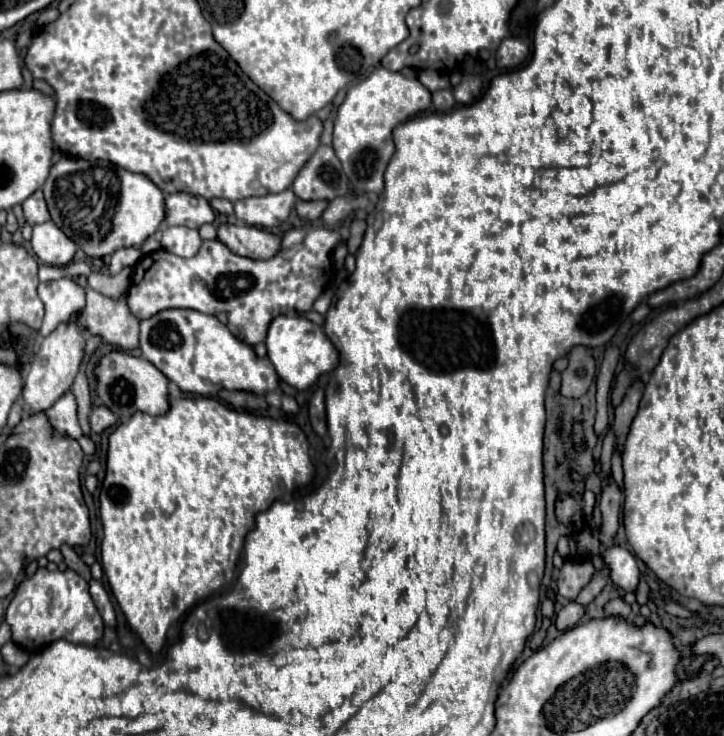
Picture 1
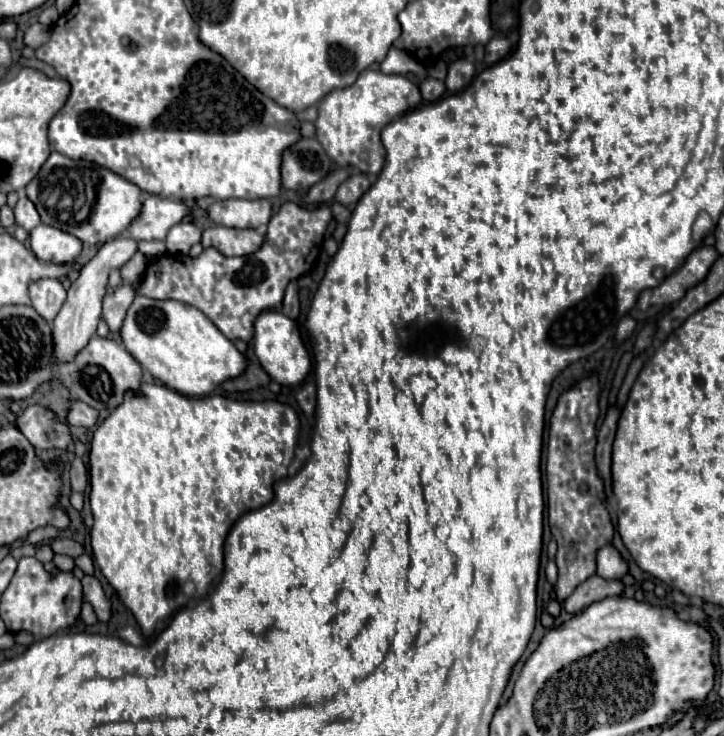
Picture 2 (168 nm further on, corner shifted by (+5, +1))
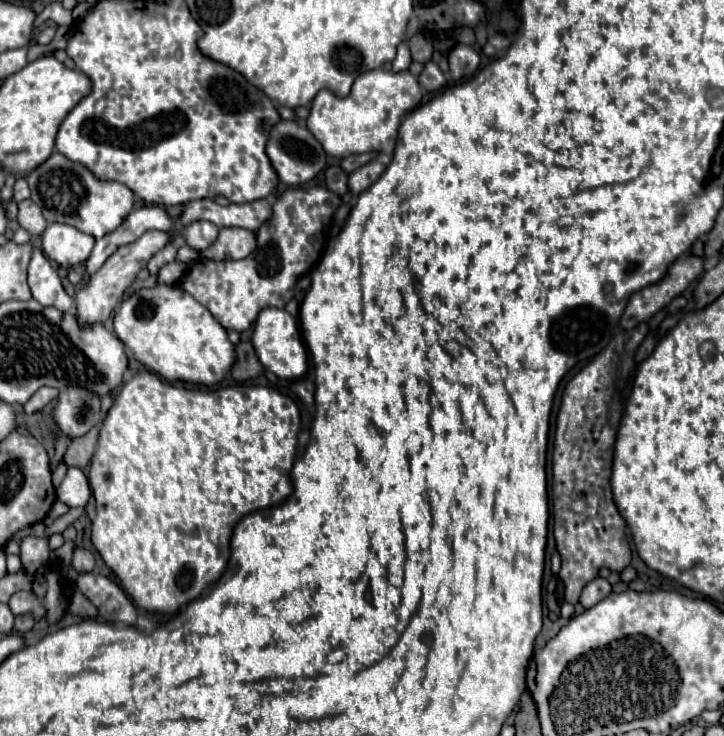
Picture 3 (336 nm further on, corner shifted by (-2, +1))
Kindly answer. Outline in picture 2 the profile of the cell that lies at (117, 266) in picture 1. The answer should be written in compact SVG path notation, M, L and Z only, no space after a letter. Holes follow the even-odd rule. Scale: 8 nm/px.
M119 235L119 237L109 239L107 243L103 243L99 253L81 269L79 279L67 291L67 301L61 307L61 311L57 313L57 317L55 317L53 325L51 325L51 333L53 333L53 359L57 363L73 361L73 357L95 335L97 323L101 319L101 301L103 301L105 289L107 289L109 271L111 269L119 269L121 265L125 265L135 255L135 251L137 251L137 241L127 237L127 235Z

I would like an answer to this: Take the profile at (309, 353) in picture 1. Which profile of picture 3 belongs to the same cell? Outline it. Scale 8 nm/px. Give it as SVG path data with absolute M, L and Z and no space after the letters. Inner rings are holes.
M268 307L268 309L260 311L260 315L258 315L256 323L254 323L252 345L256 349L256 355L258 355L260 363L266 369L270 369L274 375L278 375L280 379L296 379L308 367L308 355L306 355L306 349L304 349L300 331L298 331L298 323L284 309Z

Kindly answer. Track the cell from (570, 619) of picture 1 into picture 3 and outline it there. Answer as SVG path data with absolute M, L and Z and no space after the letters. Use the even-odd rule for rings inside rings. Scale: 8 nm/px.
M596 577L596 579L592 579L592 581L584 587L582 597L580 597L580 603L582 603L584 609L590 609L590 607L594 607L598 601L602 601L604 597L608 597L610 593L612 593L612 585L610 585L606 579Z

